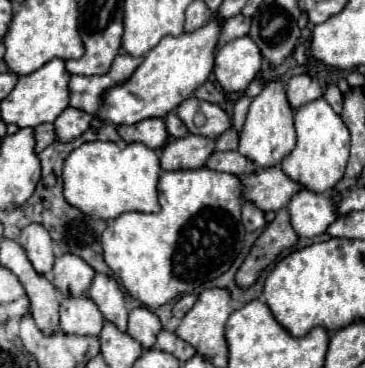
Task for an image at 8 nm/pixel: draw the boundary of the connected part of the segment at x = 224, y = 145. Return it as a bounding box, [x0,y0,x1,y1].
[216,127,238,151]

